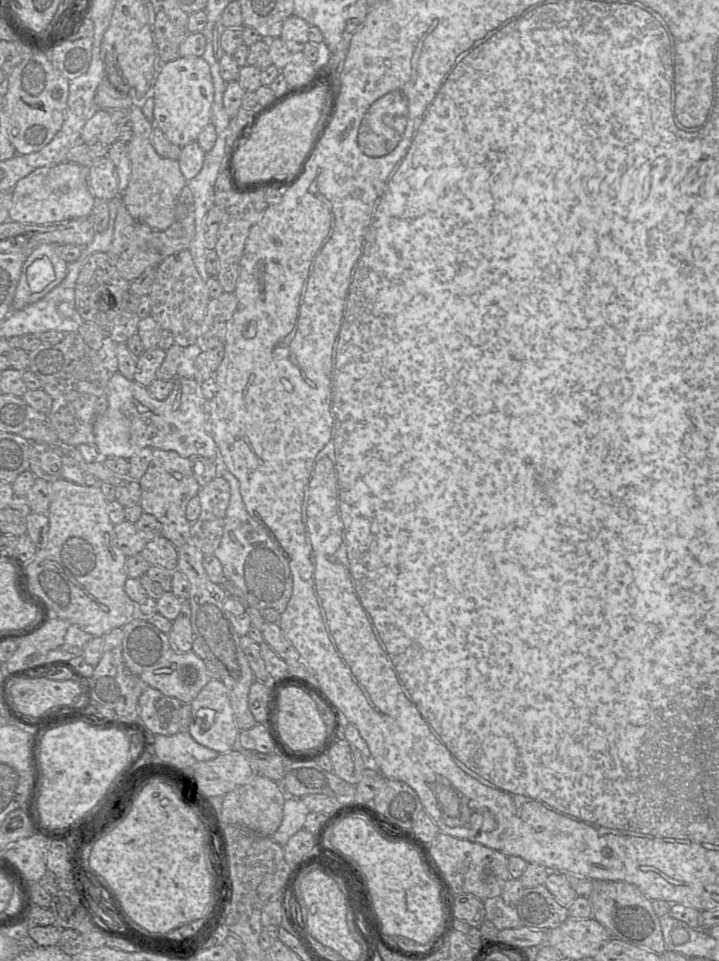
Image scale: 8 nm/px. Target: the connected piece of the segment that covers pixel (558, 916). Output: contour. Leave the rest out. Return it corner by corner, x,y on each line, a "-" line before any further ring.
545,885
524,888
523,894
517,902
515,909
523,926
531,929
552,930
569,918
568,908
561,905

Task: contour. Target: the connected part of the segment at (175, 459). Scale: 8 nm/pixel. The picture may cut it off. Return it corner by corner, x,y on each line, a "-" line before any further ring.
153,449
151,462
138,480
141,487
139,504
143,512
154,516
162,525
162,536
177,548
188,543
191,524
186,518
189,501
196,497
201,486
193,476
191,461
174,451

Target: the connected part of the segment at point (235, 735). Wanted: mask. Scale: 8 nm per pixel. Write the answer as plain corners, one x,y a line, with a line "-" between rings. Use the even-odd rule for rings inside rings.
212,679
190,704
193,709
193,718
187,731
195,741
218,753
243,750
239,745
240,731
235,723
228,691
222,682

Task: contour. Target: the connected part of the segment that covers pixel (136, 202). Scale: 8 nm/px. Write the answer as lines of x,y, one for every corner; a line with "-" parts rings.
104,77
99,83
94,102
102,110
123,108
128,110
133,136
127,143
131,163
131,173
128,185
123,193
119,193
122,204
129,214
138,222
144,223
153,230
165,231
175,221
178,197
187,185
178,160
160,156
151,142
154,125
149,121
142,109
133,103
131,98
117,91

